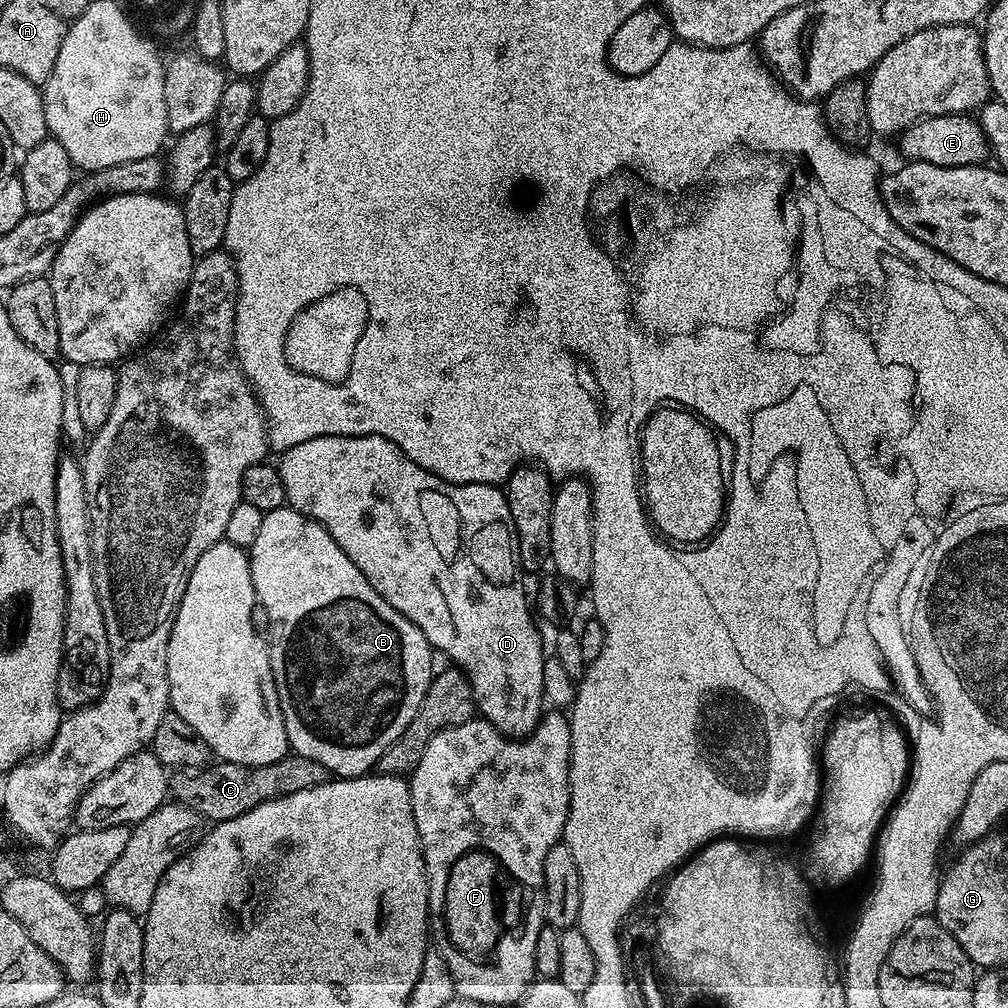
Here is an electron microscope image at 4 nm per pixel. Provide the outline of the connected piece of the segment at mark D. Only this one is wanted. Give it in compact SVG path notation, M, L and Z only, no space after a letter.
M319 436L300 442L293 448L287 448L279 460L278 471L287 507L318 521L330 534L330 538L334 538L334 542L342 546L346 558L350 558L350 562L354 562L354 566L362 570L366 582L374 586L376 593L386 602L390 602L390 606L394 606L398 614L402 614L410 623L418 626L418 630L422 630L422 634L432 647L446 650L453 665L471 682L479 715L493 724L502 735L510 736L513 740L522 740L532 733L540 721L542 709L546 704L543 692L543 664L546 651L543 642L540 641L540 632L536 629L537 621L534 619L529 597L528 600L524 597L524 584L520 581L522 569L516 555L516 531L510 518L507 495L494 484L447 484L442 478L433 476L431 472L425 472L394 442L381 436Z

